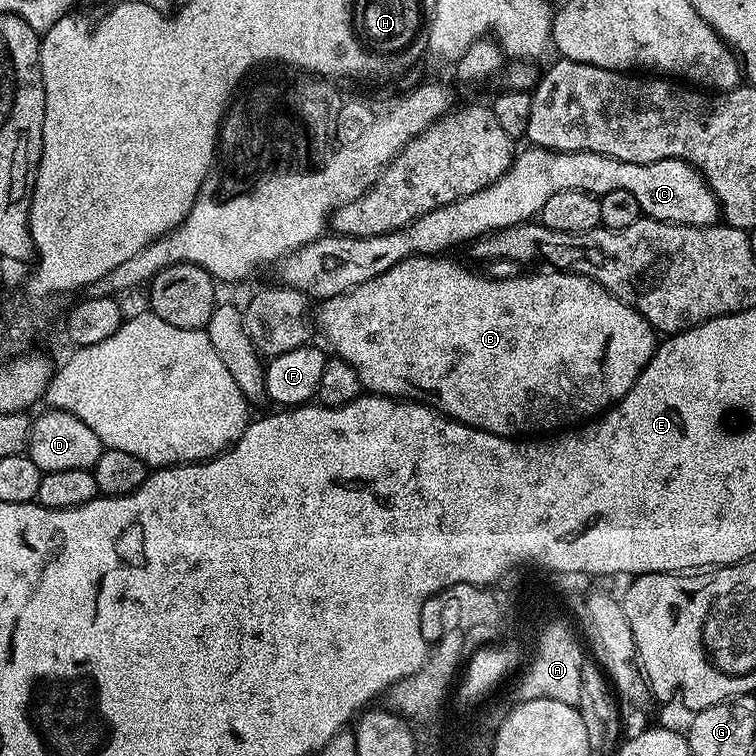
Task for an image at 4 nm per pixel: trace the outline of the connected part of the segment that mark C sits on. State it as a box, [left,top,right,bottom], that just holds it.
[342,146,718,272]

